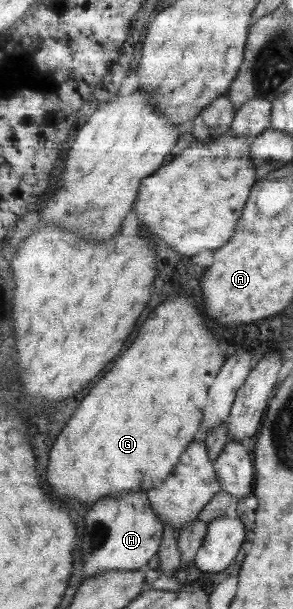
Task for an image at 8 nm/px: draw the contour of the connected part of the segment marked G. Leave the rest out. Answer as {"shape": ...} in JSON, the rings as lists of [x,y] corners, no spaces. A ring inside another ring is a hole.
{"shape":[[[180,293],[154,307],[142,323],[132,347],[82,401],[66,431],[60,435],[48,471],[52,491],[62,499],[80,499],[92,507],[106,495],[122,491],[146,492],[157,486],[162,478],[172,473],[184,447],[194,439],[200,427],[206,391],[224,363],[218,349],[220,345],[214,339],[214,333],[206,327],[206,319],[192,297]]]}

